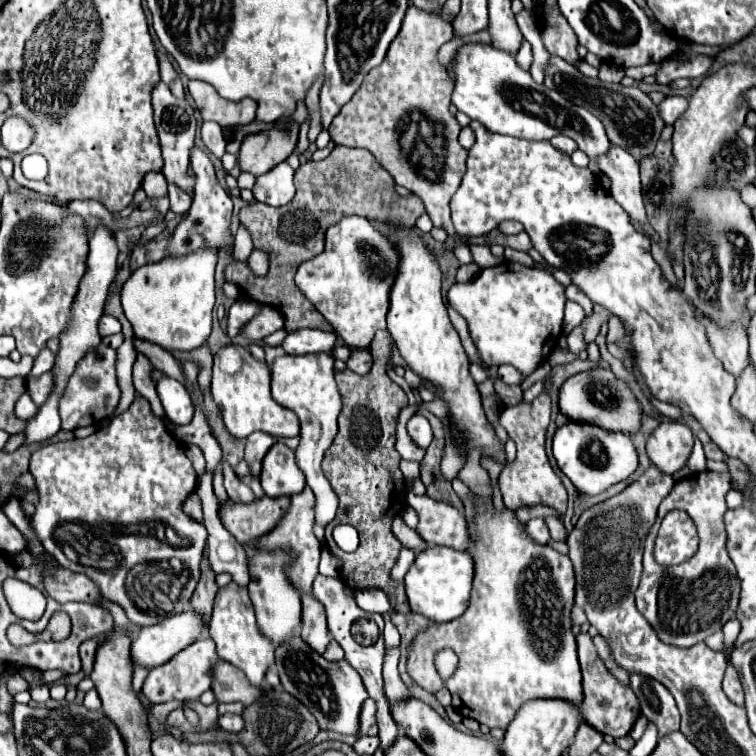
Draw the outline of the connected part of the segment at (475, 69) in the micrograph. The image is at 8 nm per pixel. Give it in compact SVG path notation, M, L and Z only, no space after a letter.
M462 45L456 57L456 87L458 89L452 93L452 103L456 109L466 113L470 119L480 121L486 125L486 129L528 141L546 141L554 135L572 137L578 143L578 149L590 157L590 169L598 173L596 159L606 155L610 149L610 141L600 119L560 97L560 93L548 89L546 85L538 85L528 71L518 67L510 53L490 45Z

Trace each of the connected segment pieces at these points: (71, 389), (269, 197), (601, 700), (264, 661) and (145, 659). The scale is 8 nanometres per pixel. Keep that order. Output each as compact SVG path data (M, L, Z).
M100 343L92 353L88 353L72 373L66 393L60 401L60 417L62 429L74 431L86 425L100 425L118 405L120 401L120 387L116 377L116 351L104 343Z
M286 161L276 165L266 175L256 178L252 187L254 199L272 207L280 207L292 201L294 197L294 183L292 183L294 169Z
M580 633L576 637L578 641L578 657L582 667L582 691L584 691L584 703L582 703L582 715L588 725L598 729L604 735L612 737L624 737L630 733L632 725L640 717L640 703L630 685L622 685L602 663L602 659L596 653L596 645L588 633Z
M228 583L226 587L222 587L218 591L208 631L216 643L218 657L222 661L228 661L234 667L242 669L252 685L262 685L266 671L274 661L274 645L270 643L268 637L264 637L264 633L260 633L260 629L256 625L252 601L250 601L246 587L240 587L236 583Z
M184 609L156 625L142 627L132 641L132 661L148 669L158 667L192 645L202 635L204 627L202 615L194 609Z

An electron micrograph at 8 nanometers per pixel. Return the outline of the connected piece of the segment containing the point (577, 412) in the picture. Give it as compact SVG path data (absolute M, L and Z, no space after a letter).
M594 367L592 371L584 371L568 377L560 387L558 407L560 407L560 413L572 421L592 423L592 425L598 425L610 431L622 431L622 433L636 431L640 427L640 417L642 417L642 411L630 387L624 381L616 379L612 369L604 369L604 367Z

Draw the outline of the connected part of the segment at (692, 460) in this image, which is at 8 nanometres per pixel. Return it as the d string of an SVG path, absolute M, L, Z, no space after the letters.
M696 437L694 441L694 447L692 447L692 453L688 457L688 465L686 465L692 473L700 473L700 471L706 471L706 457L704 457L704 451L702 451L702 443L700 439Z

